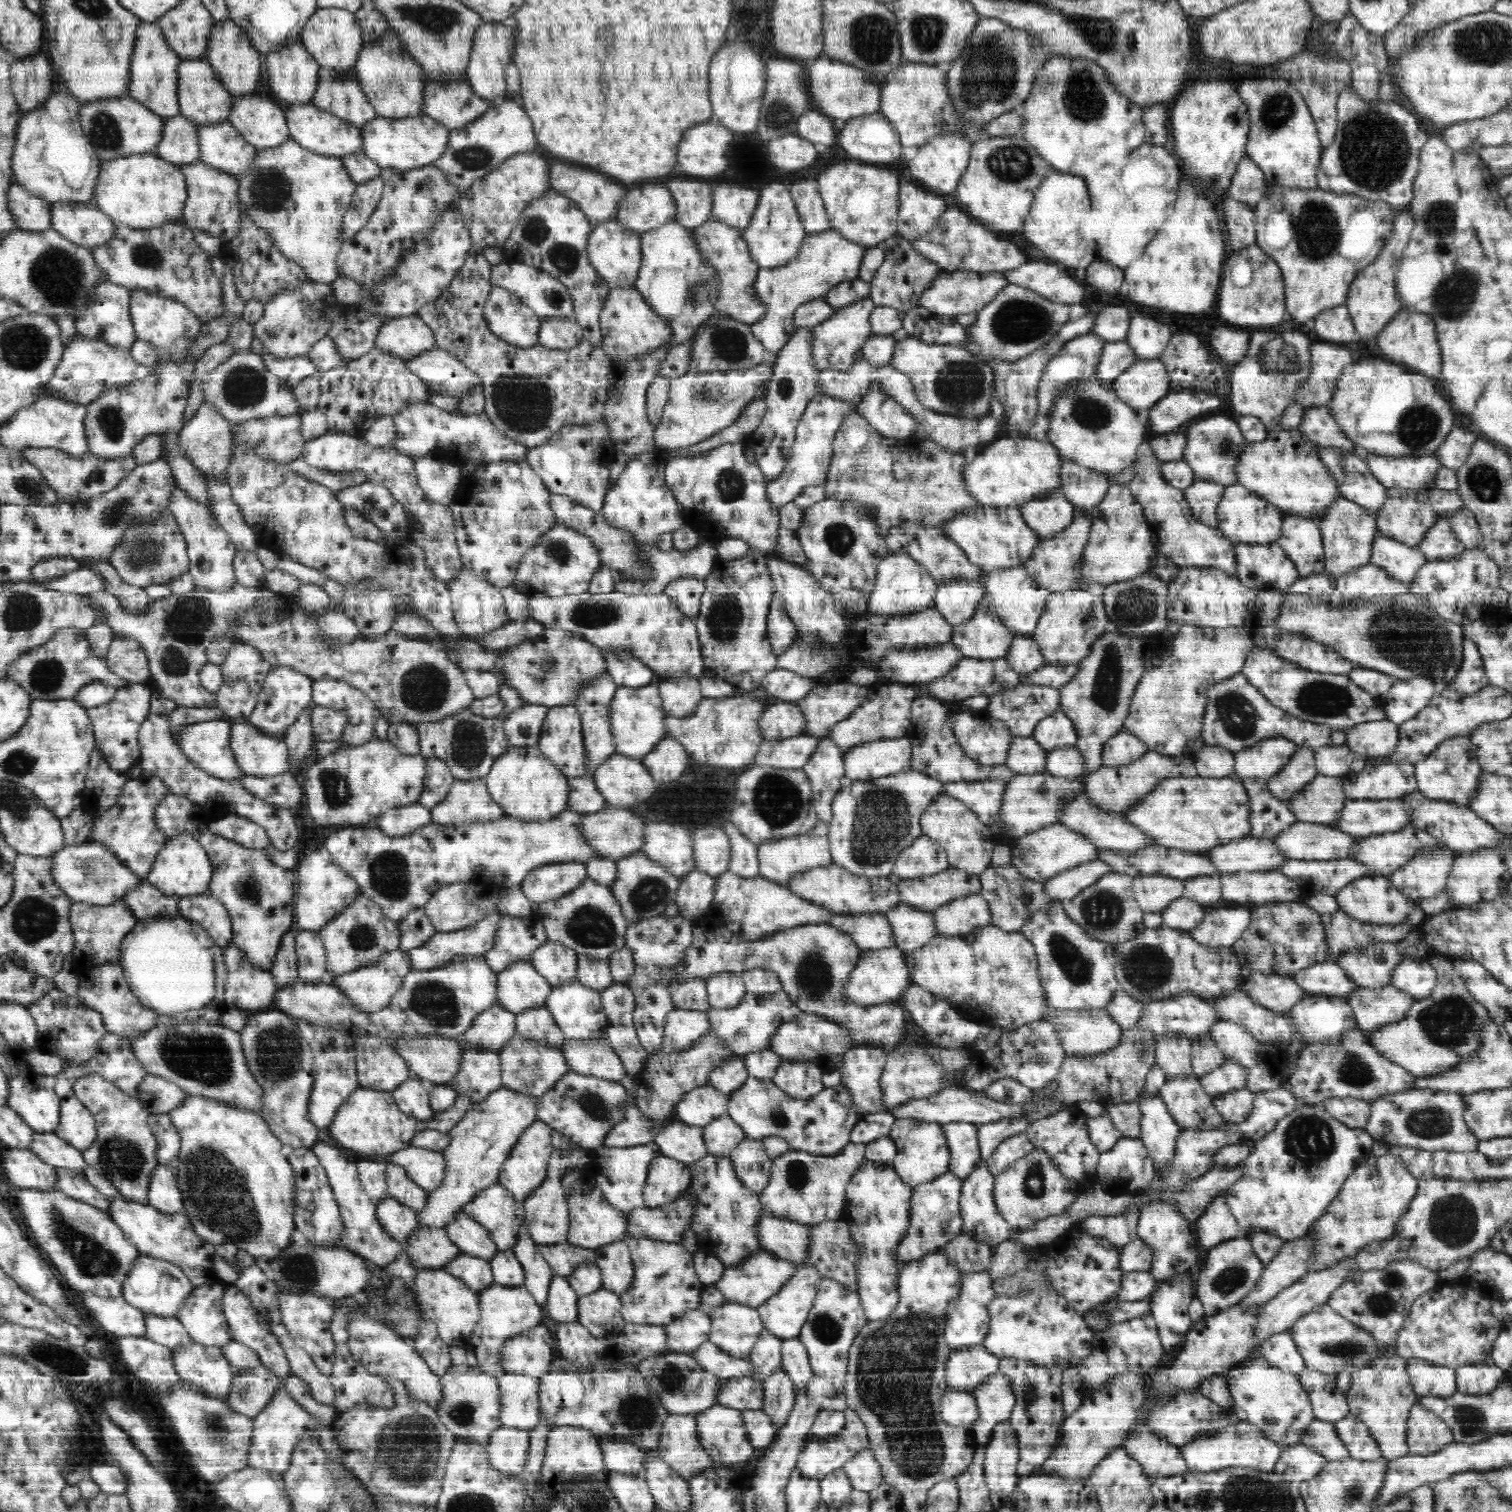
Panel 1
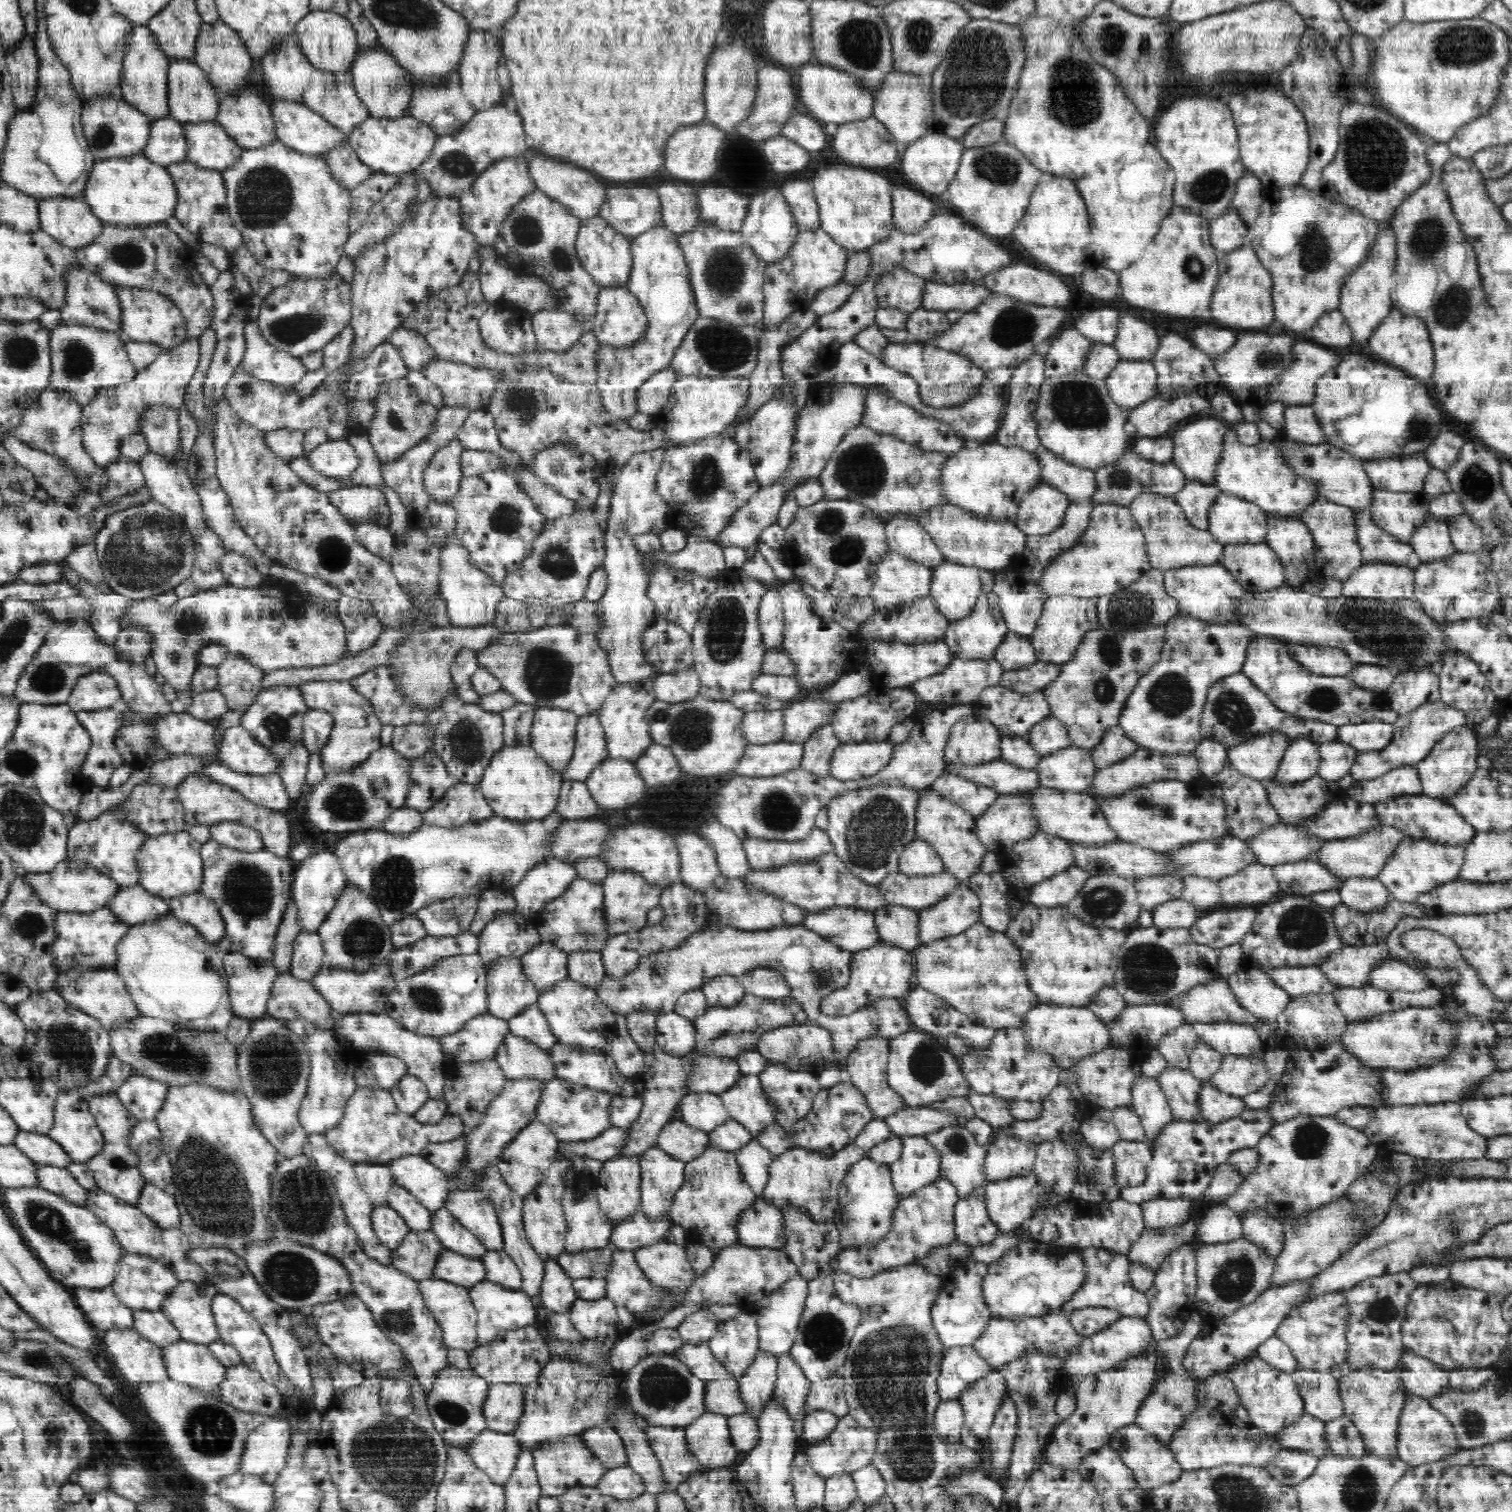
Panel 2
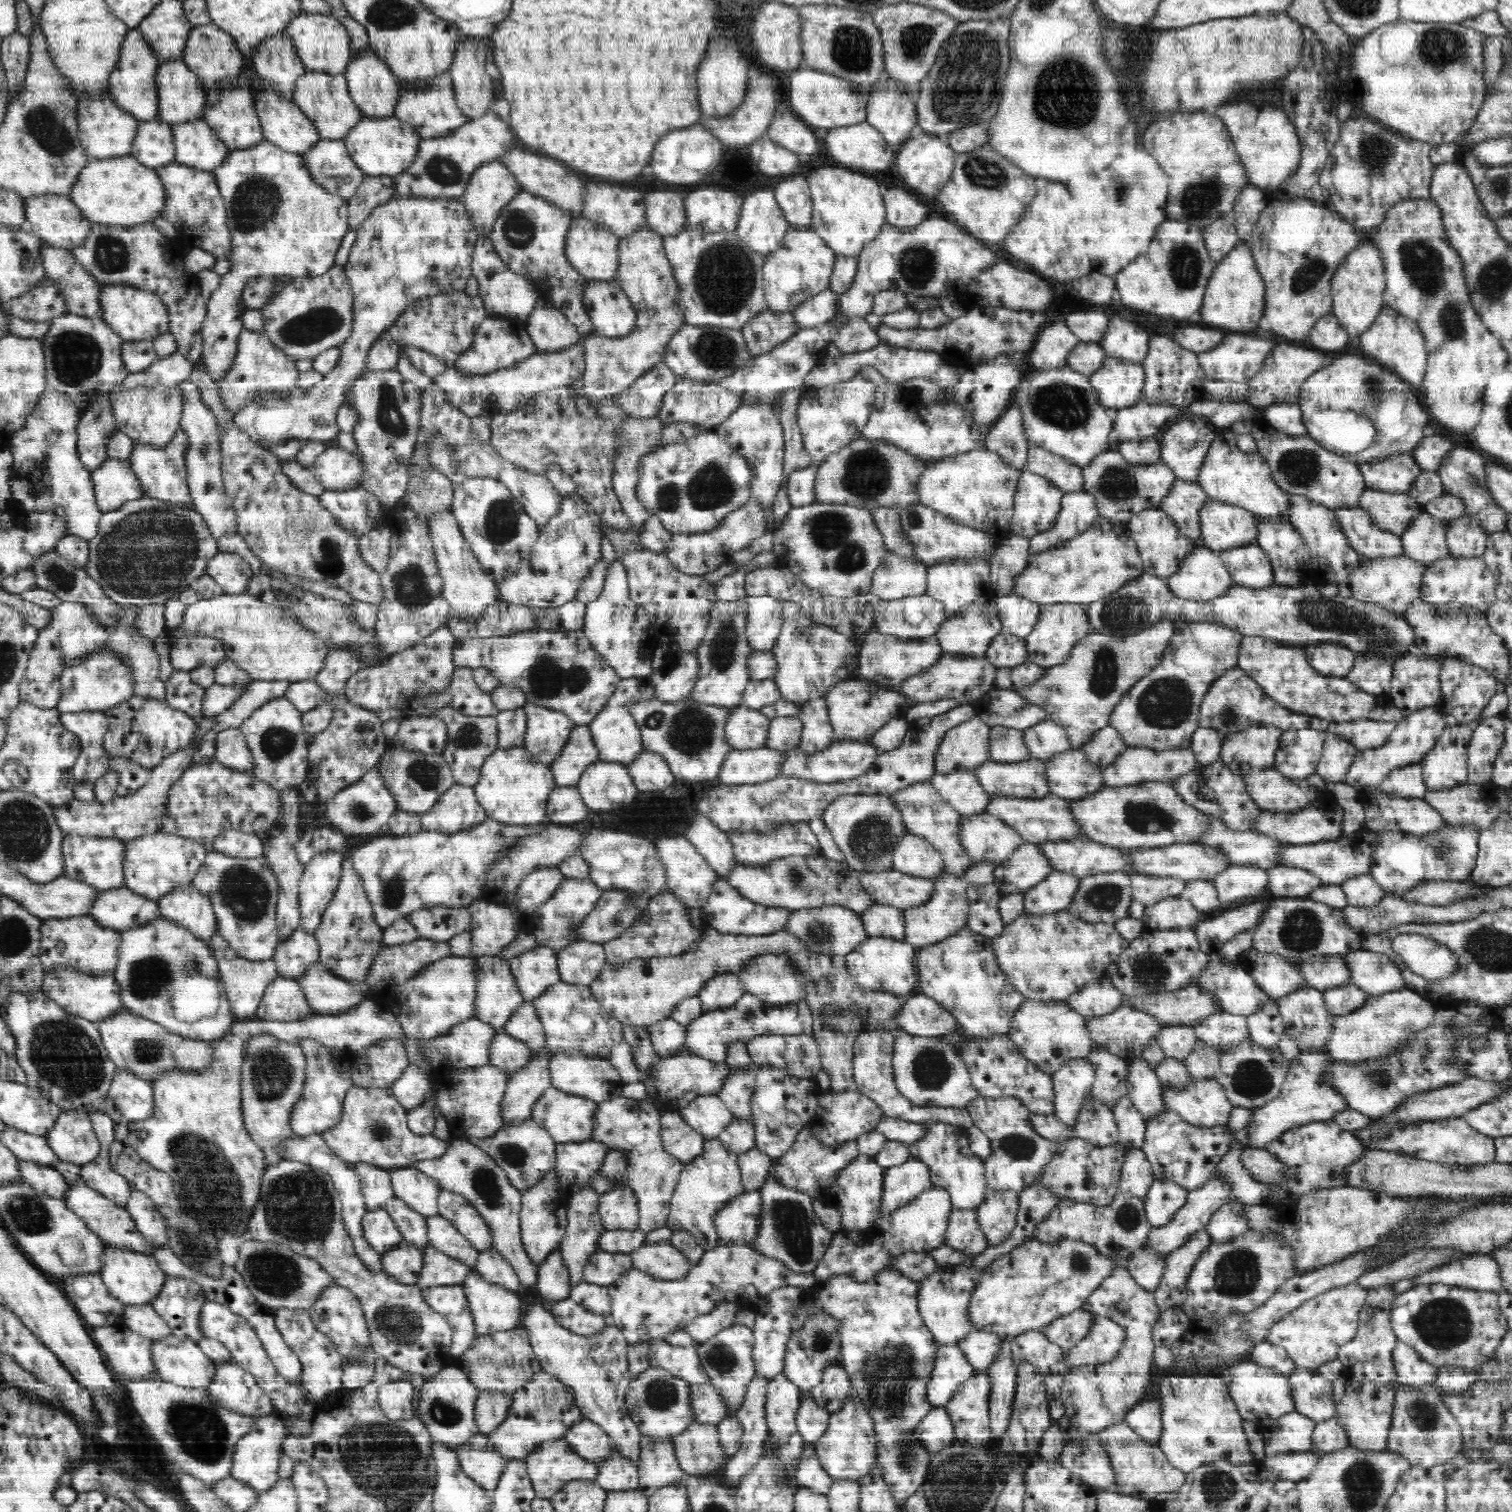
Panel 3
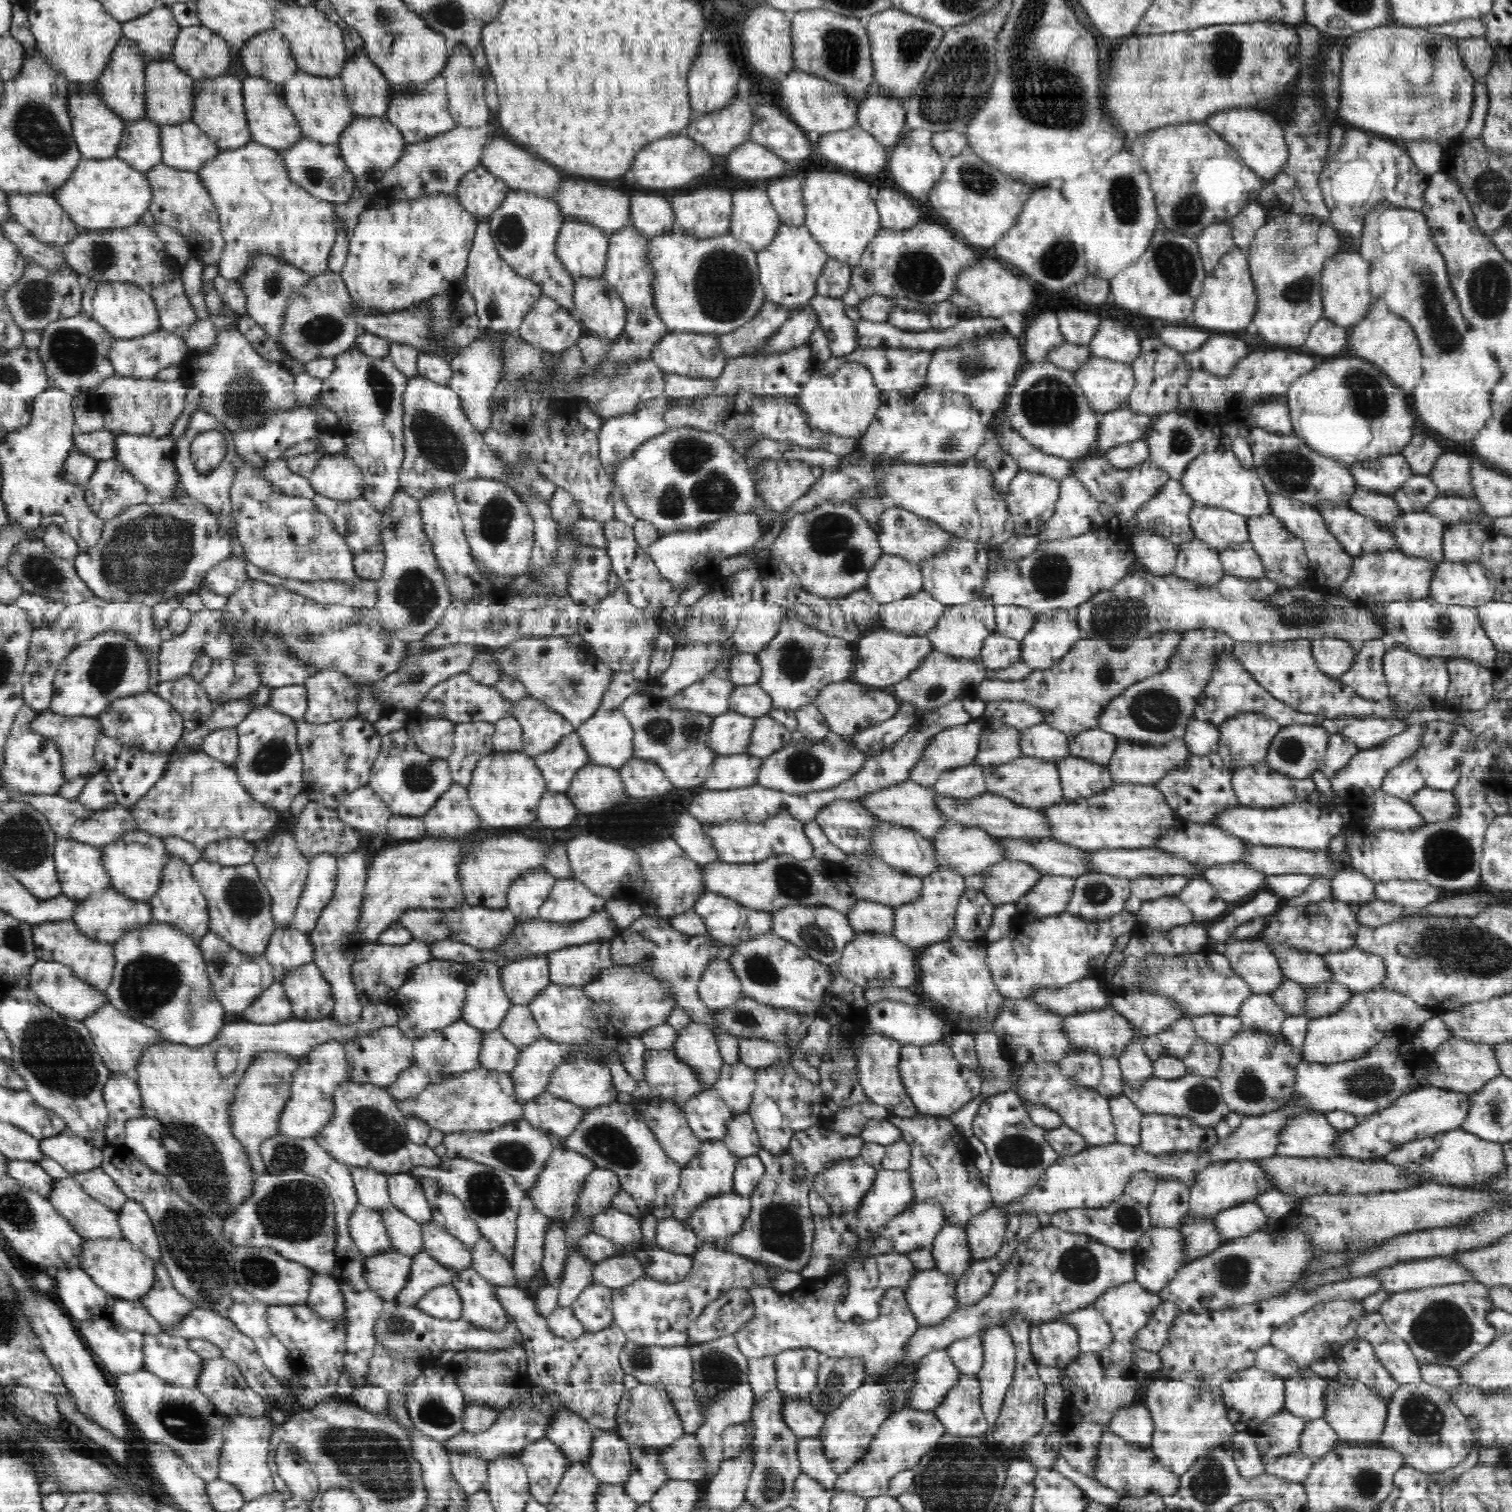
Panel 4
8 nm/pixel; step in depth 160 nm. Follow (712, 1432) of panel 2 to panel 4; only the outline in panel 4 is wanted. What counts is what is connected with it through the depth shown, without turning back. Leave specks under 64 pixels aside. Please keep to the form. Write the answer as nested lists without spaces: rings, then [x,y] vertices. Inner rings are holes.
[[[693,1433],[684,1434],[669,1447],[660,1450],[661,1467],[670,1480],[702,1480],[705,1460]]]

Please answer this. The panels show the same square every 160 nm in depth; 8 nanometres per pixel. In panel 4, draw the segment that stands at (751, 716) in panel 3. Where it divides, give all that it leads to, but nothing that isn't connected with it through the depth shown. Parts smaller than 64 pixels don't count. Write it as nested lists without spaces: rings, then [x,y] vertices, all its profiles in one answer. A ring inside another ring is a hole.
[[[725,712],[712,719],[707,745],[716,755],[744,753],[753,733],[754,719],[739,712]]]

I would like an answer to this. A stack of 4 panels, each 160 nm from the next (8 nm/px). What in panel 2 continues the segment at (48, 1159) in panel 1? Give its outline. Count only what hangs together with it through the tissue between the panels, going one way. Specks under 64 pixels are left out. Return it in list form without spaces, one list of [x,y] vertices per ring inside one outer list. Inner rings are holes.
[[[19,1130],[13,1145],[38,1165],[67,1167],[73,1160],[68,1153],[47,1134]]]

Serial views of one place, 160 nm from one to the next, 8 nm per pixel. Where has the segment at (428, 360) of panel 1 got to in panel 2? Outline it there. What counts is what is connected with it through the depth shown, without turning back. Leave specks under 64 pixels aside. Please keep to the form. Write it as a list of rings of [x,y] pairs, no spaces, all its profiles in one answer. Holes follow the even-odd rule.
[[[437,358],[422,368],[422,374],[441,390],[445,406],[461,406],[472,411],[486,410],[496,386],[500,383],[500,375],[488,368],[472,367]]]

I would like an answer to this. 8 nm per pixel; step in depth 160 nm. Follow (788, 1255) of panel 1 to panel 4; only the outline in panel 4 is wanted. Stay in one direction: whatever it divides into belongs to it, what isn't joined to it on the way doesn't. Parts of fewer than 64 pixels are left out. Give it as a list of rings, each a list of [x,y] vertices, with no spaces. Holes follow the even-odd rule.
[[[716,1195],[695,1208],[689,1216],[688,1226],[699,1236],[701,1242],[728,1240],[743,1225],[743,1220],[750,1214],[751,1198],[749,1195]]]

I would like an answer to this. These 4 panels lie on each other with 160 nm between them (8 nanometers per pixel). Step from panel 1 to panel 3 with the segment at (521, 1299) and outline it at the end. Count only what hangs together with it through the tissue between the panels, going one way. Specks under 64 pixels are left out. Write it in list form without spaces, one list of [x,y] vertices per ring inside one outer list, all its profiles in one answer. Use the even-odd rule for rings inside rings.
[[[475,1271],[461,1285],[470,1304],[476,1335],[512,1330],[521,1326],[524,1307],[518,1293],[484,1280]]]

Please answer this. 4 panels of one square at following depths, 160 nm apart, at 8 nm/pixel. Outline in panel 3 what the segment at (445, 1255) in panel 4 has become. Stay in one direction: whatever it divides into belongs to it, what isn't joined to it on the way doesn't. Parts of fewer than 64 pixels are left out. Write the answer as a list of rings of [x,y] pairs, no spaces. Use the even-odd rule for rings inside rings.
[[[436,1214],[427,1217],[428,1241],[436,1251],[474,1268],[480,1252],[450,1222],[446,1216]]]

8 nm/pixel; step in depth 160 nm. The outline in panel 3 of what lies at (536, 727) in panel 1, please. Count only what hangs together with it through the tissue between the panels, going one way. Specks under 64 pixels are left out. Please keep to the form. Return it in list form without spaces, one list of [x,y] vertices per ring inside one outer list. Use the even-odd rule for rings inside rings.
[[[523,707],[499,711],[495,719],[498,727],[498,747],[508,749],[524,746],[527,716]]]

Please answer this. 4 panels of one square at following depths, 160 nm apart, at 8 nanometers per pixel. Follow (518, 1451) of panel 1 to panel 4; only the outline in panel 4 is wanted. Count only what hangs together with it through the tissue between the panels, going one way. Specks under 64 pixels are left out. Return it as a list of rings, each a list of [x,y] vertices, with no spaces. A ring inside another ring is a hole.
[[[455,1452],[449,1457],[452,1476],[462,1492],[471,1495],[479,1490],[485,1490],[489,1461]]]

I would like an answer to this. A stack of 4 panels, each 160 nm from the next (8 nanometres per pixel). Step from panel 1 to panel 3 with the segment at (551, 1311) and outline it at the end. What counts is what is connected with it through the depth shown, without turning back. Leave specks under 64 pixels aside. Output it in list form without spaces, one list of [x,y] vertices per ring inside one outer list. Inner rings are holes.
[[[556,1248],[547,1258],[544,1263],[538,1267],[538,1292],[540,1296],[548,1300],[548,1305],[555,1302],[560,1302],[562,1299],[570,1297],[572,1287],[570,1287],[570,1274],[567,1272],[563,1262],[563,1257],[559,1248]]]

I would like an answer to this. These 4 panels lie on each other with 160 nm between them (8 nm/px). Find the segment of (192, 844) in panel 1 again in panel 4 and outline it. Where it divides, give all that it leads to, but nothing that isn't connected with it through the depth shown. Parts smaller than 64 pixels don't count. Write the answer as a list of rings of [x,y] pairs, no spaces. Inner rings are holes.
[[[140,830],[126,832],[116,842],[101,847],[101,851],[102,866],[109,876],[111,888],[128,899],[144,902],[156,894],[161,883],[162,867],[172,857],[166,851],[162,838]]]

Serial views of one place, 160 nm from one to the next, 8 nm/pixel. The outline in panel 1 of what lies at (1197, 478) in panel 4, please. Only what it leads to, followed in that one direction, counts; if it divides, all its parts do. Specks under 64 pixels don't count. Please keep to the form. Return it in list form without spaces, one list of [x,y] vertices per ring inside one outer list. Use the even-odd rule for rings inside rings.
[[[1279,426],[1269,429],[1268,436],[1263,442],[1247,443],[1241,451],[1235,464],[1236,483],[1241,484],[1247,490],[1252,491],[1260,498],[1266,499],[1270,504],[1289,514],[1308,519],[1322,518],[1329,504],[1332,504],[1339,496],[1338,485],[1334,477],[1328,472],[1326,465],[1317,454],[1318,445],[1310,443],[1297,428],[1282,430]]]

